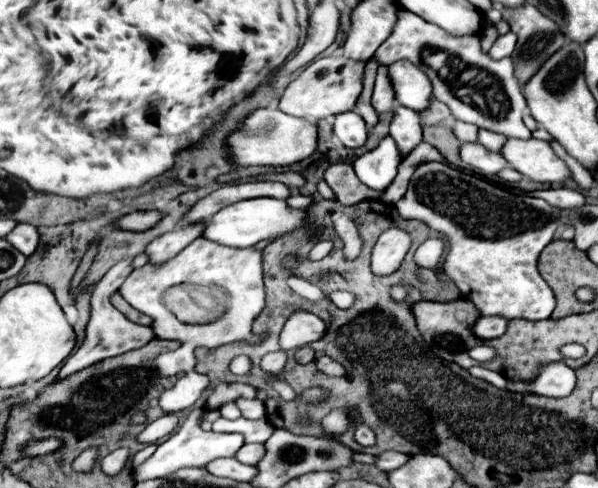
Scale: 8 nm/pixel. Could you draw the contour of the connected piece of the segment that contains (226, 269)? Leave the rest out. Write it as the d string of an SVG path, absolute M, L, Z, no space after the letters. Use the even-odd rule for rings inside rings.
M204 237L194 239L186 249L182 249L174 259L160 267L144 265L140 269L134 269L124 283L120 285L118 293L122 295L124 301L128 301L136 311L148 315L152 319L150 327L160 339L178 339L180 349L170 351L166 355L160 355L156 359L156 369L168 377L170 373L187 373L194 370L196 359L194 349L196 347L214 347L214 343L226 345L234 341L242 341L252 333L252 323L260 309L264 309L264 279L262 279L262 251L256 247L248 249L234 249L234 247L224 247L212 241L206 241ZM178 283L190 283L194 287L220 287L228 293L228 309L226 313L204 325L186 325L180 323L162 303L162 295L166 289Z

